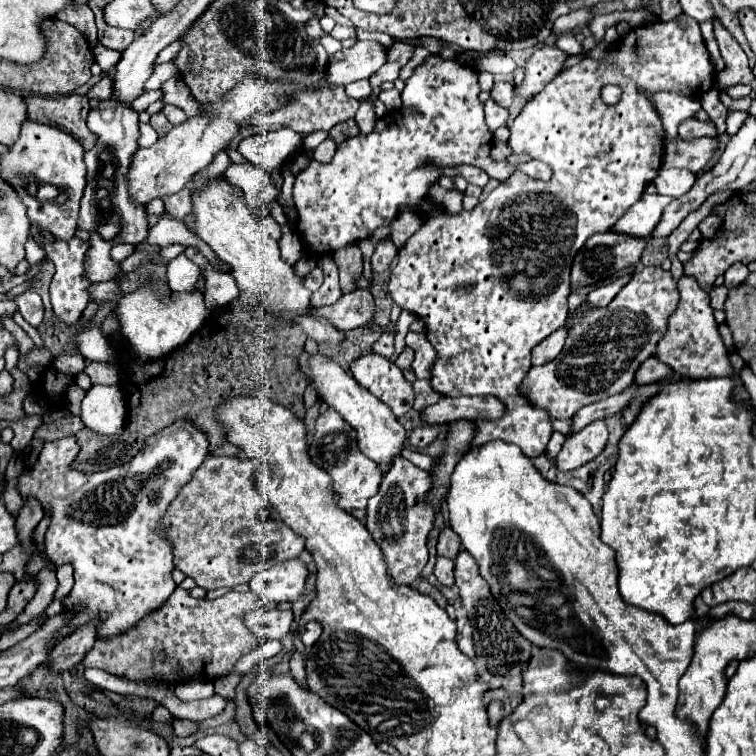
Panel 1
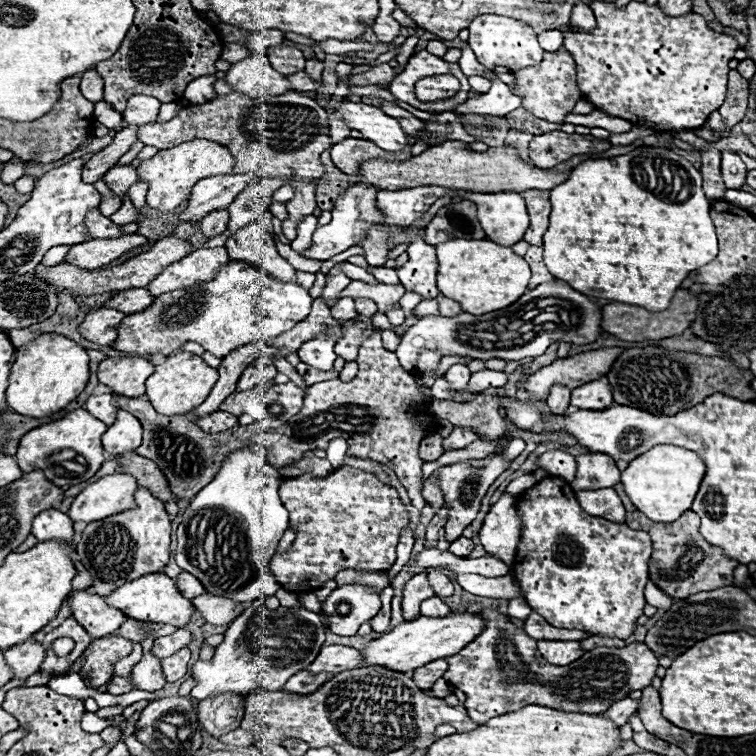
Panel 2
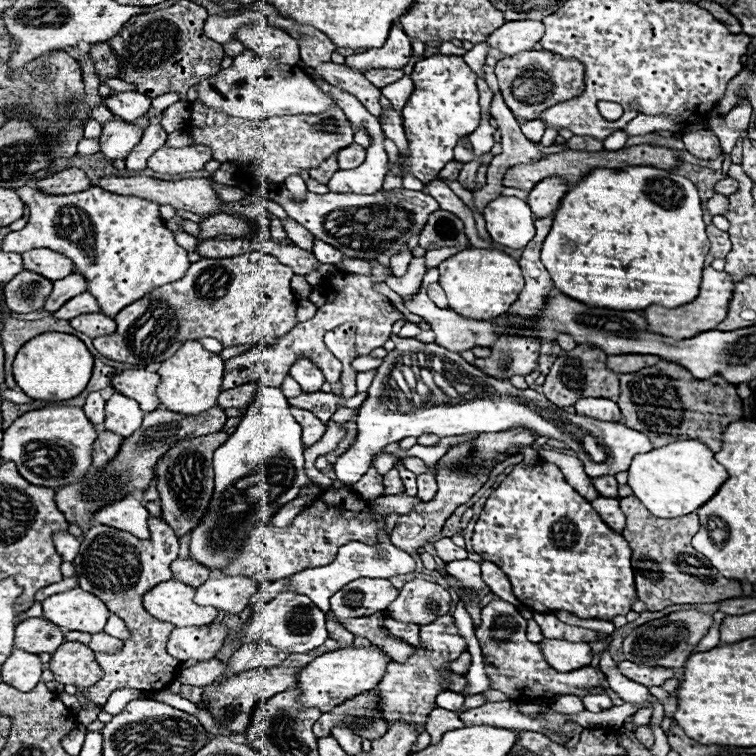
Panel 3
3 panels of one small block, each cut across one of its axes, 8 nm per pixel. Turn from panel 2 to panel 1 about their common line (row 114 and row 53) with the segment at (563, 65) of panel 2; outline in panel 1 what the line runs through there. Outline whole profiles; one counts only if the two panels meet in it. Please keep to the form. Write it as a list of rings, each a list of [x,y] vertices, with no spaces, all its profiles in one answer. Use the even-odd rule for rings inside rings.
[[[544,46],[536,50],[526,64],[524,82],[518,84],[514,92],[524,96],[526,100],[534,98],[550,80],[554,80],[564,62],[566,62],[566,52],[562,52],[556,46]]]

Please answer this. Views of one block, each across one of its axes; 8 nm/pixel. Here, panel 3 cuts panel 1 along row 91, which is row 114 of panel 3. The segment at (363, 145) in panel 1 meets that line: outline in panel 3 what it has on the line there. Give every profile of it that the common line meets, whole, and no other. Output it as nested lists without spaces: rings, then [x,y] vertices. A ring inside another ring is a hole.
[[[434,54],[416,62],[410,78],[414,80],[414,92],[410,94],[404,106],[404,126],[410,144],[410,154],[406,160],[400,158],[400,164],[418,180],[430,182],[448,162],[454,160],[456,142],[462,136],[474,132],[480,124],[476,88],[478,76],[468,68],[462,56]]]

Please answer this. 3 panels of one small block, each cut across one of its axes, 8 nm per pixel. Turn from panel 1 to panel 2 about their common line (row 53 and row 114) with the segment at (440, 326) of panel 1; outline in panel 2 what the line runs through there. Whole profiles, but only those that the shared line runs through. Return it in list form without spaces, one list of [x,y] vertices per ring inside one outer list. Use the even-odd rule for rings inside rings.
[[[592,2],[590,8],[594,10],[594,16],[596,16],[596,22],[598,22],[598,26],[590,34],[572,32],[570,26],[564,26],[562,32],[564,32],[564,48],[568,52],[572,52],[574,60],[578,64],[578,86],[580,86],[582,98],[588,100],[590,104],[594,104],[600,112],[606,112],[610,116],[624,118],[624,120],[628,120],[632,124],[638,124],[638,126],[652,128],[654,132],[676,132],[676,130],[682,130],[682,128],[684,130],[700,128],[708,120],[708,114],[714,112],[714,110],[718,110],[722,106],[724,96],[726,96],[726,80],[728,80],[728,72],[730,72],[728,62],[734,58],[734,52],[740,48],[738,42],[732,36],[712,32],[706,26],[706,20],[700,14],[690,12],[686,16],[668,16],[658,6],[648,6],[646,2],[630,2],[626,8],[616,8],[614,4],[604,4],[604,2]]]

